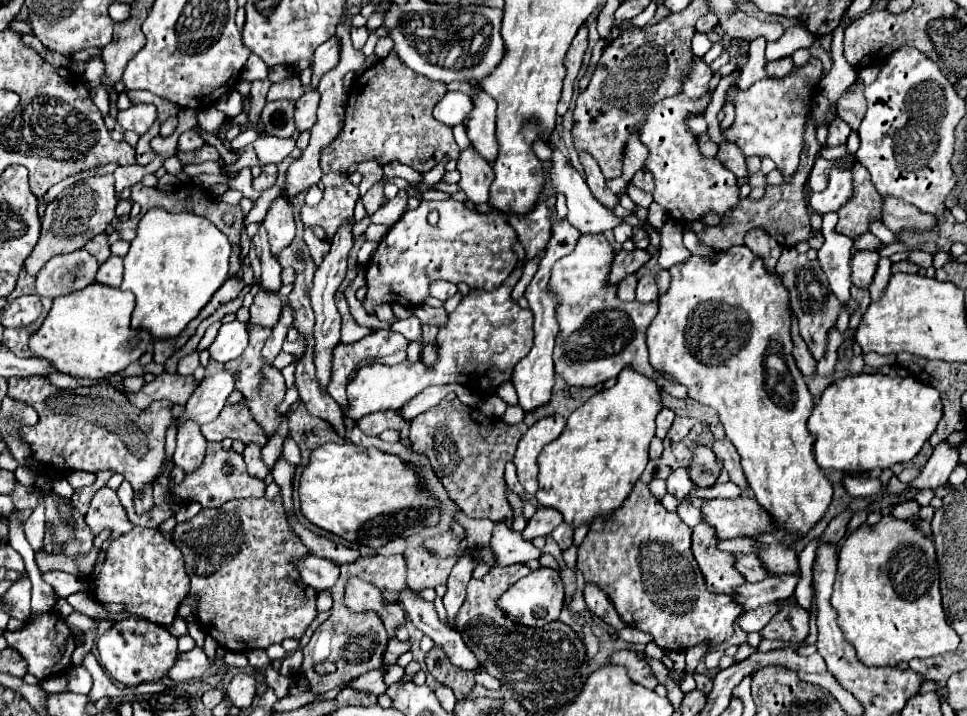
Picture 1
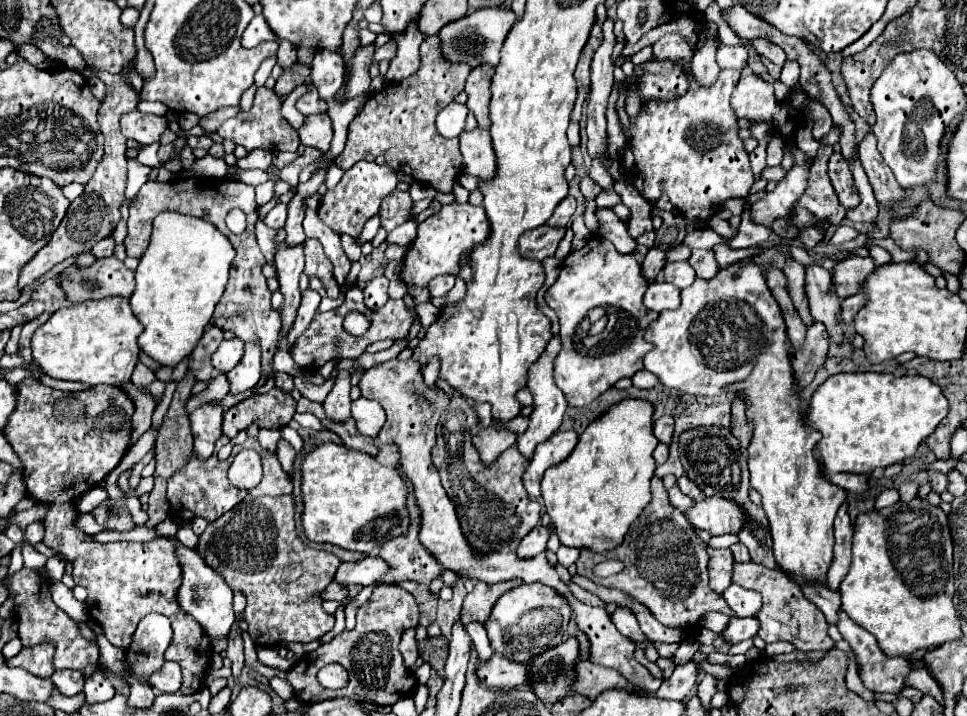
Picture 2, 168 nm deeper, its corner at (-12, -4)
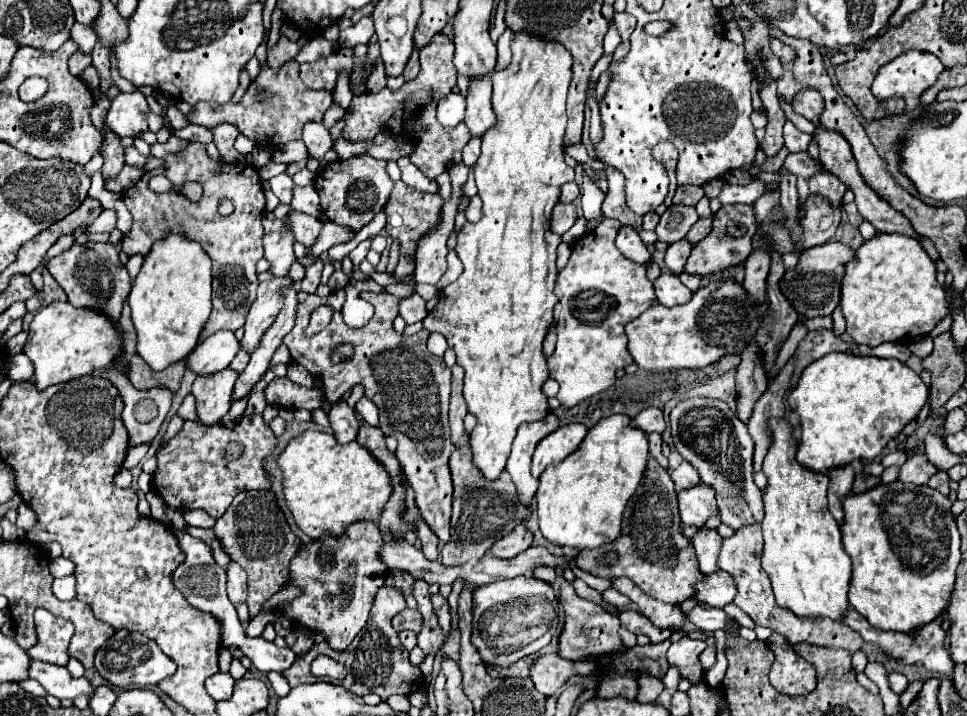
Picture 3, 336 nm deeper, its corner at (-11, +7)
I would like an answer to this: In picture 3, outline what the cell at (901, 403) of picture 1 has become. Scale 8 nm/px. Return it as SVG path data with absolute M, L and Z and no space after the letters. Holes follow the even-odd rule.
M839 351L827 353L803 369L797 387L787 397L791 409L799 415L801 421L797 461L809 469L813 469L813 465L819 465L819 469L825 471L831 467L843 467L853 459L873 461L883 451L883 447L897 433L901 433L901 429L911 419L919 415L927 397L929 397L929 389L921 381L921 377L897 359L859 357L859 355L839 353Z

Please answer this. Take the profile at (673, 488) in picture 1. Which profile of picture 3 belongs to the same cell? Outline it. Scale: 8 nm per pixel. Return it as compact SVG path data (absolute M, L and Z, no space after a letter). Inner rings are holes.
M683 461L673 473L671 473L671 479L675 483L675 489L689 489L693 485L699 485L701 483L701 477L697 473L697 469L693 465L689 465L687 461Z

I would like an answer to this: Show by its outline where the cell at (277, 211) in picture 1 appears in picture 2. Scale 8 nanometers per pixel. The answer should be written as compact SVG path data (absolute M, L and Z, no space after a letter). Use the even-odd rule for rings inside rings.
M296 244L296 248L278 248L276 252L276 268L280 292L284 294L284 306L280 310L282 316L282 334L280 340L286 338L300 304L300 288L298 278L304 270L304 246Z

